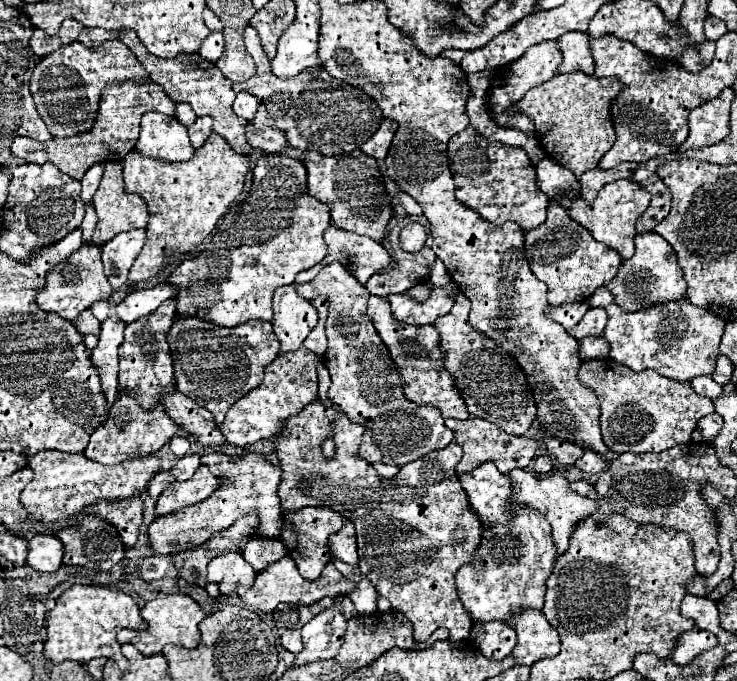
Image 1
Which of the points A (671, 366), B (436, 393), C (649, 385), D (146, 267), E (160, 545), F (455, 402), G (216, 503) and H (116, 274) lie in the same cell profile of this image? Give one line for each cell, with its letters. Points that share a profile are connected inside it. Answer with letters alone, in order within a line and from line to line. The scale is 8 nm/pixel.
A
B F
C
D
E G
H

